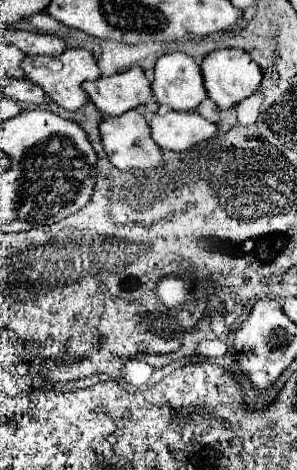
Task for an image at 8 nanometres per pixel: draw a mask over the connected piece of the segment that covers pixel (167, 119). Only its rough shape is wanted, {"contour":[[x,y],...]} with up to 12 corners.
{"contour":[[192,111],[156,113],[154,143],[186,151],[218,131]]}

